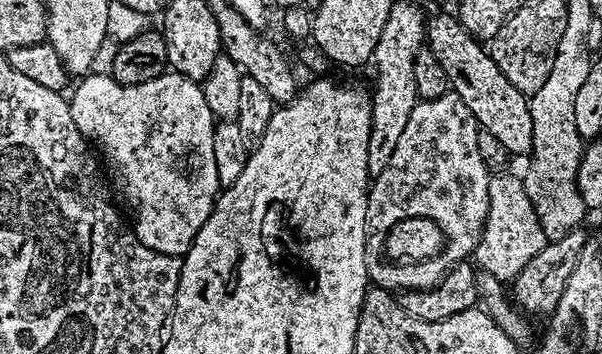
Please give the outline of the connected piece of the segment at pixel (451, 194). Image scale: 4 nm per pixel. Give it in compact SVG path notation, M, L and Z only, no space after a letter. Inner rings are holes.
M447 91L444 95L416 103L408 118L403 133L392 153L389 164L376 176L367 191L365 206L365 248L364 266L367 279L378 287L391 292L403 289L427 290L440 282L454 265L465 261L481 241L489 208L488 181L490 173L478 154L477 134L480 127L471 109L464 104L458 93ZM408 218L428 218L434 220L442 231L444 241L437 246L433 257L422 258L412 263L392 262L387 264L384 243L394 225Z

